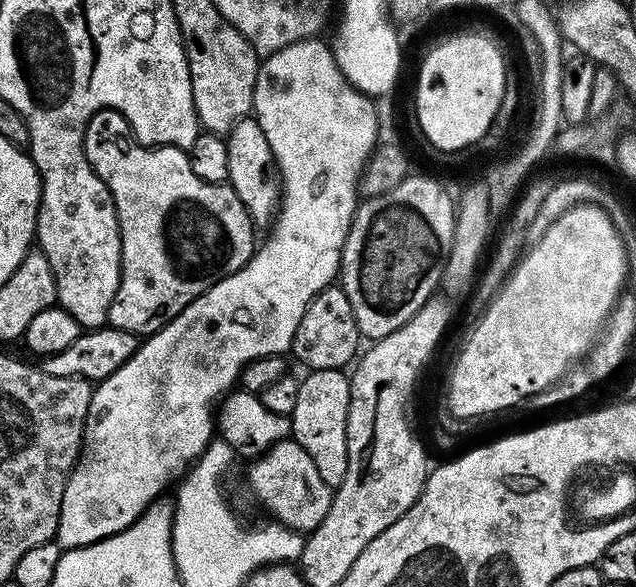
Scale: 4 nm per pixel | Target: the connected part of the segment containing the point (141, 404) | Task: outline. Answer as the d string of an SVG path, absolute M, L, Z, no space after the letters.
M319 37L302 39L299 43L294 43L277 53L266 56L259 65L253 97L253 118L261 125L261 133L265 133L265 141L269 141L269 149L275 158L275 166L281 184L281 194L277 199L277 210L273 216L273 222L270 224L271 232L268 233L267 240L264 243L262 240L256 246L254 255L244 267L214 283L206 293L194 299L182 313L170 319L163 328L154 335L146 336L133 353L133 357L129 357L129 361L125 361L125 365L121 365L121 369L117 369L117 373L109 373L109 377L94 384L89 401L89 413L83 430L83 448L79 450L79 460L71 470L71 476L65 485L65 497L61 501L59 528L55 531L53 540L54 546L59 546L59 549L71 551L74 547L84 547L121 533L129 525L133 525L133 521L137 521L137 517L141 517L141 513L145 513L145 509L153 500L160 498L166 492L163 490L171 482L174 484L176 481L182 480L216 434L217 404L240 382L244 367L255 359L266 359L268 355L283 355L290 352L293 333L297 333L301 313L305 313L305 309L311 304L313 297L317 297L317 293L321 293L336 282L337 276L340 274L342 249L346 243L346 235L361 199L359 179L363 176L363 168L367 166L367 160L371 158L380 142L379 119L376 104L343 76L335 60L334 50L328 44L326 47L321 40L322 38Z

